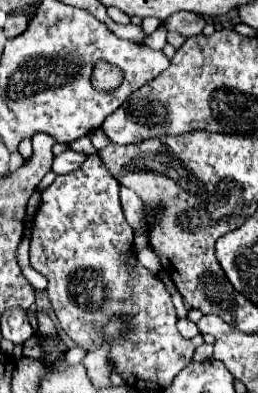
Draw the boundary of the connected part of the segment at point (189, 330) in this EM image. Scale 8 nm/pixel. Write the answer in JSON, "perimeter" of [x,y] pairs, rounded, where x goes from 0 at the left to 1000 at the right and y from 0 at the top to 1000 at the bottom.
{"perimeter":[[[694,812],[694,817],[686,817],[686,832],[694,832],[694,847],[702,847],[709,858],[725,858],[725,863],[748,863],[756,852],[771,852],[764,827],[756,827],[748,817],[733,817],[733,812]]]}

